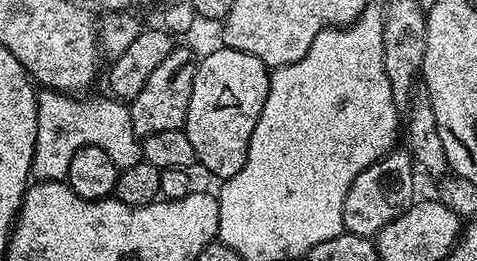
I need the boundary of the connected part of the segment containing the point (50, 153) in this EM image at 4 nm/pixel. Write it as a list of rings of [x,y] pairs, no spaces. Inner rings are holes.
[[[42,89],[36,95],[37,142],[34,144],[31,163],[31,176],[36,181],[64,181],[73,154],[85,145],[100,146],[119,171],[135,166],[142,160],[142,141],[133,126],[130,107],[124,101],[107,96],[105,98],[89,97],[82,98],[58,92],[55,89]]]

